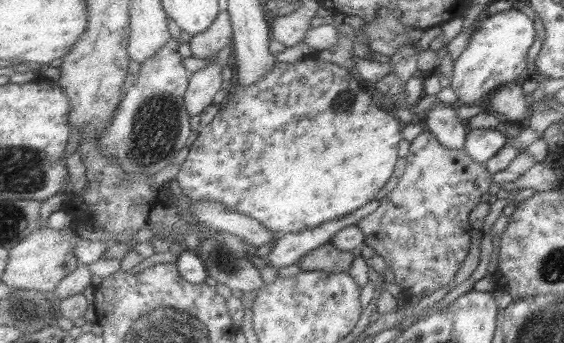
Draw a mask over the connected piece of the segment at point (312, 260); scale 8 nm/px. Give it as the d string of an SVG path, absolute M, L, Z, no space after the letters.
M329 242L301 258L299 267L305 271L327 270L327 272L350 272L357 256Z

